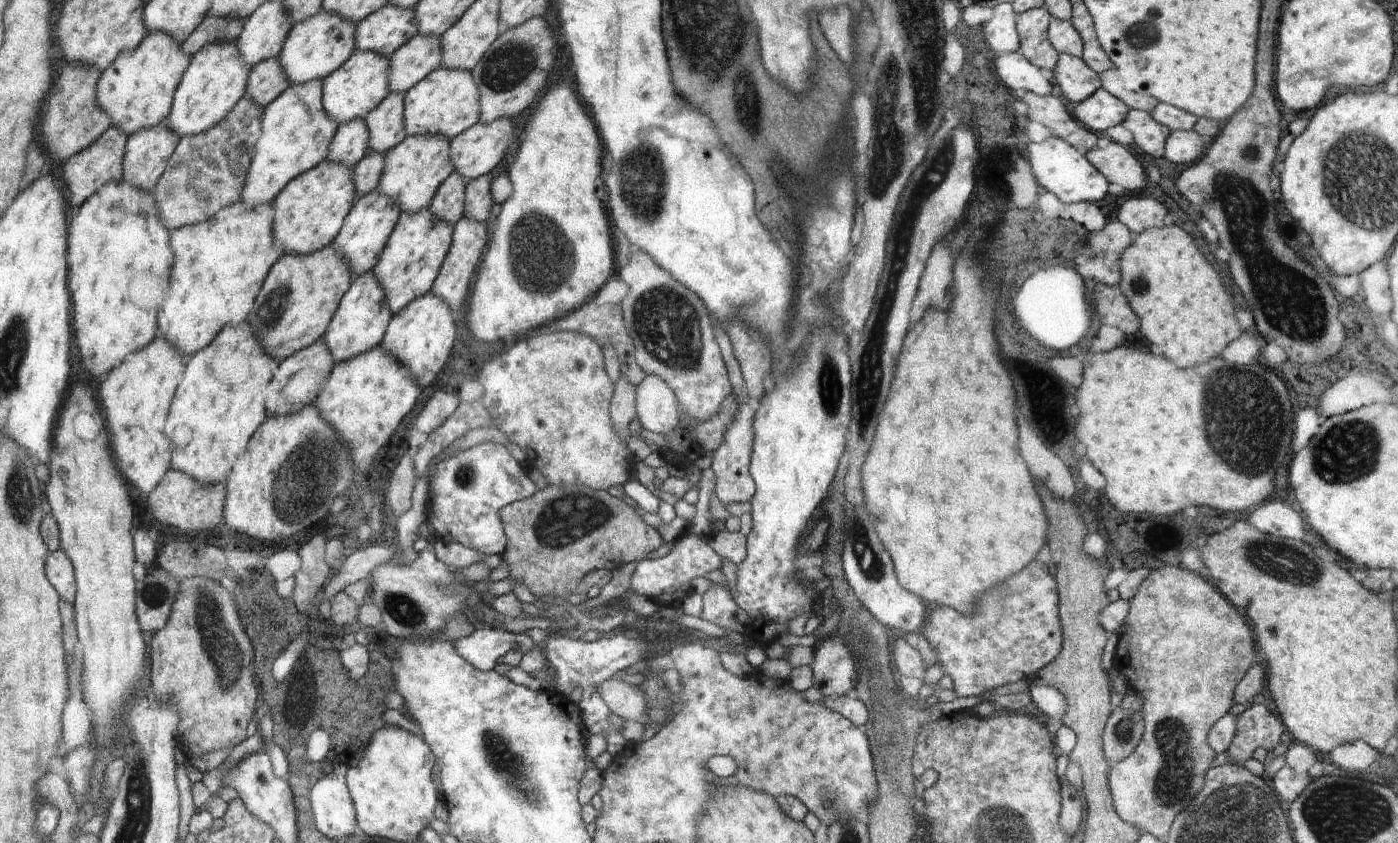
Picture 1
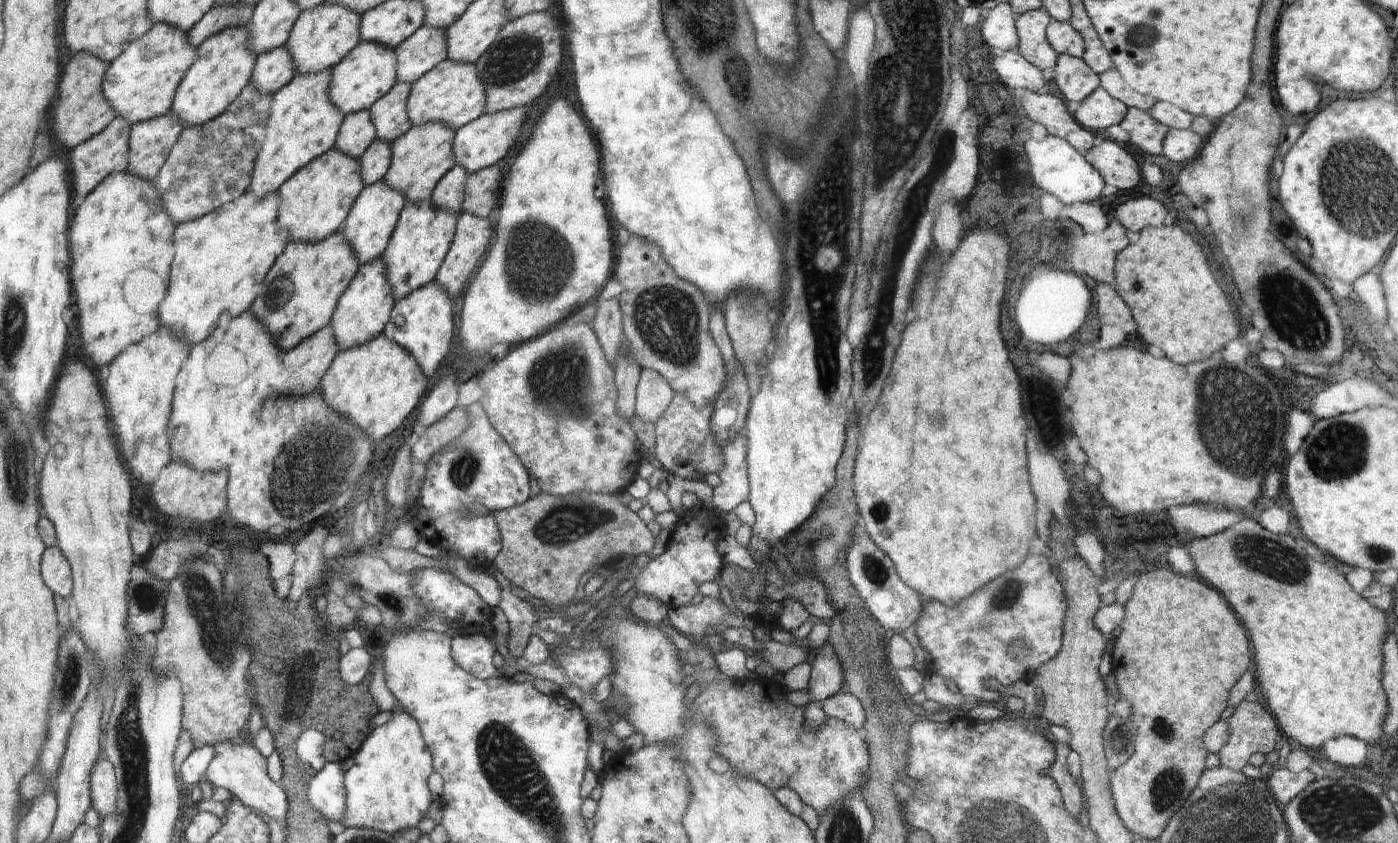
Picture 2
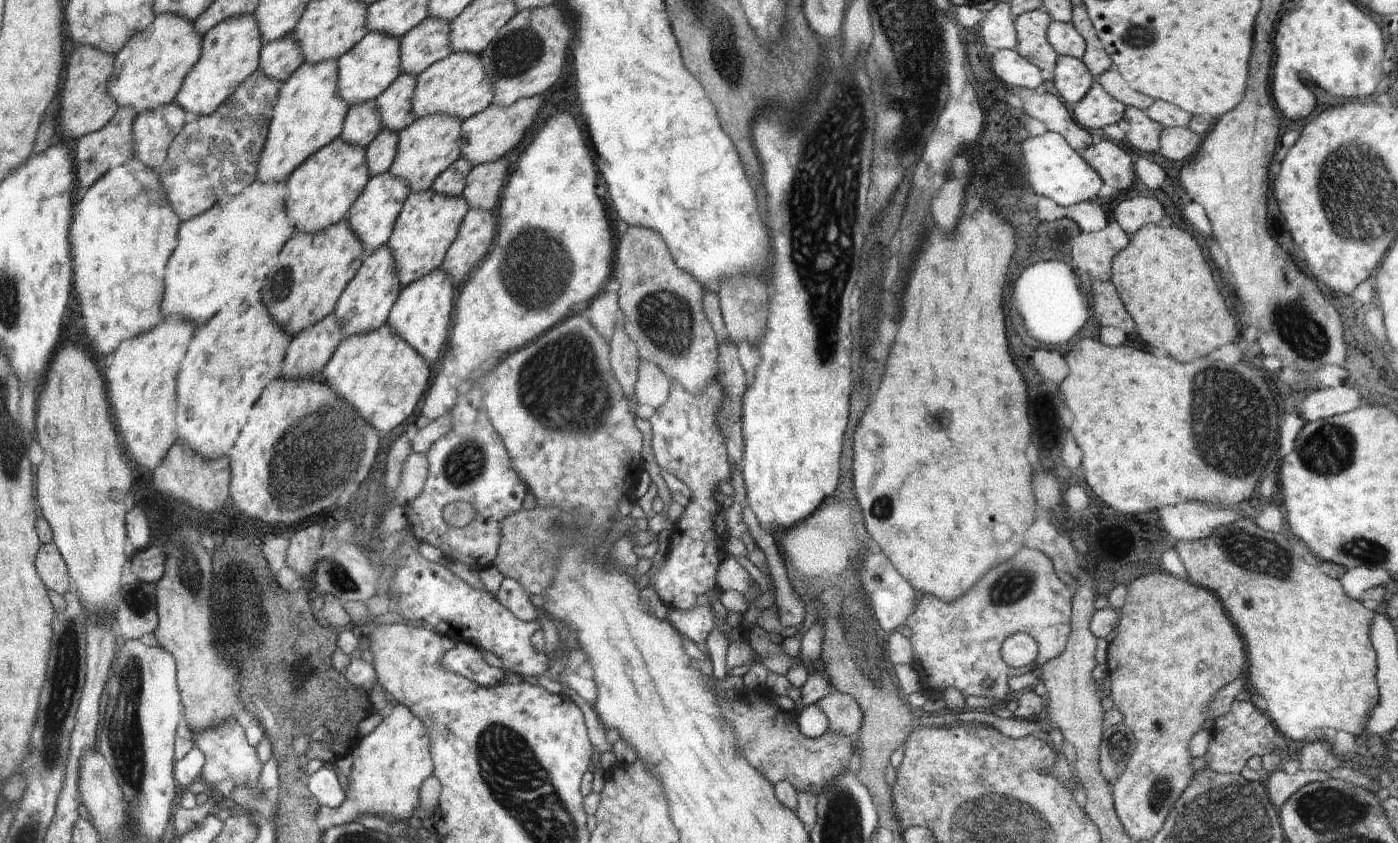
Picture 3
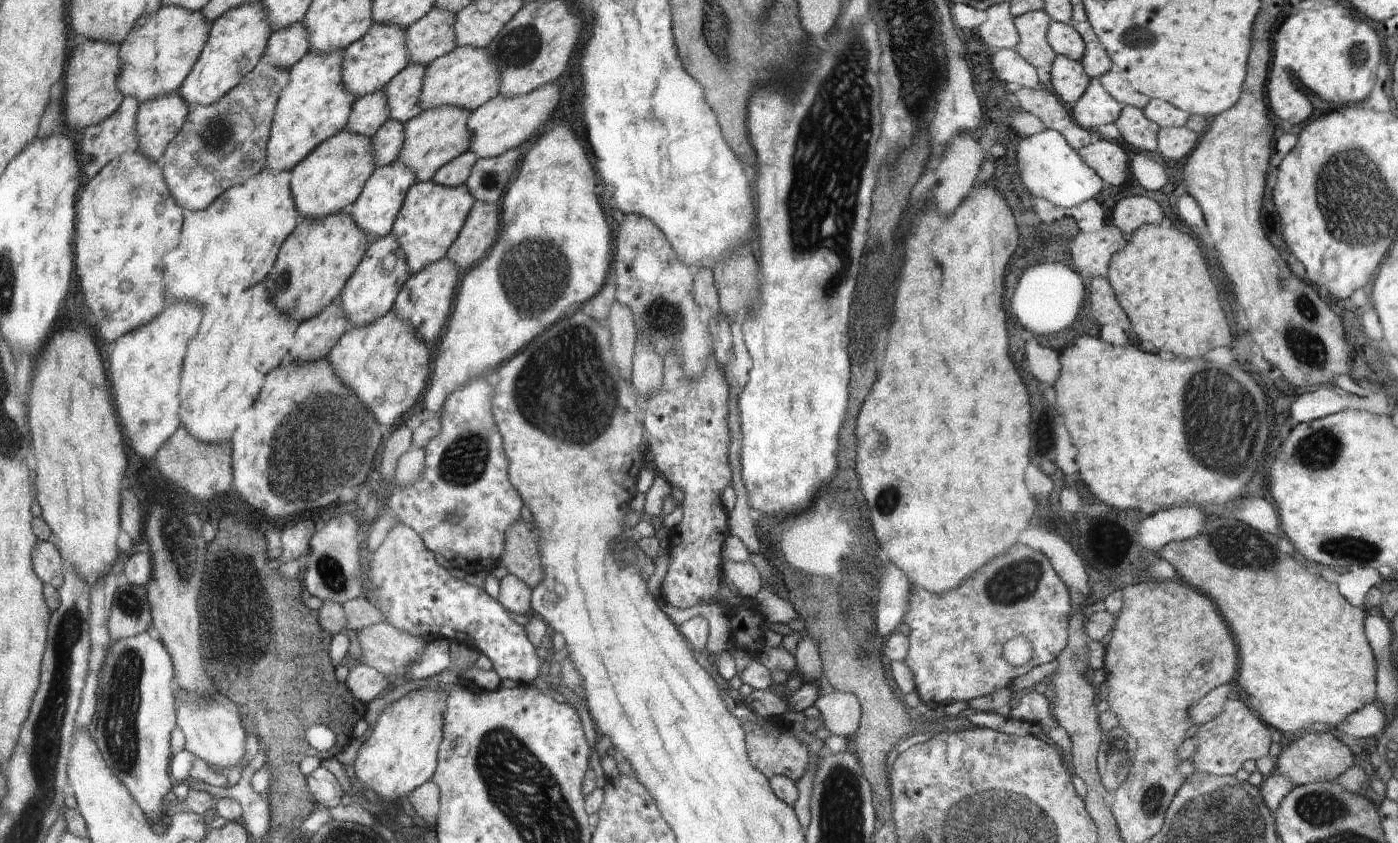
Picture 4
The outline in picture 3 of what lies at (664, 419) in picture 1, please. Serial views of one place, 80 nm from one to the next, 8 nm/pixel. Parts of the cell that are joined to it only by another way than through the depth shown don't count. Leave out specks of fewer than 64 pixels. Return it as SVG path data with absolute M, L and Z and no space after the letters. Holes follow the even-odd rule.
M639 359L633 398L655 410L668 398L671 382L654 361Z

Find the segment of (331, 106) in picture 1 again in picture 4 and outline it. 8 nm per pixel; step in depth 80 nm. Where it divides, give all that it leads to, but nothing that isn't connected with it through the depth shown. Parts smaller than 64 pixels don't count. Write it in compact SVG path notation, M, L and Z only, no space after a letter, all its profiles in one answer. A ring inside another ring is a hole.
M373 23L364 38L358 39L350 47L344 49L345 56L341 75L344 77L345 87L356 98L383 90L394 77L409 66L406 39L408 39L408 32L404 27L394 23Z

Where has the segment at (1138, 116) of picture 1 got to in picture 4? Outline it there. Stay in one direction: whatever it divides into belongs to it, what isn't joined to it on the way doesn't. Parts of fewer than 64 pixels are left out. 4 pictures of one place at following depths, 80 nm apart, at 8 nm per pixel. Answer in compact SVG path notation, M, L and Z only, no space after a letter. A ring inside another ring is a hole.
M1123 105L1120 116L1115 120L1121 137L1136 150L1157 150L1158 123L1148 120L1143 109Z

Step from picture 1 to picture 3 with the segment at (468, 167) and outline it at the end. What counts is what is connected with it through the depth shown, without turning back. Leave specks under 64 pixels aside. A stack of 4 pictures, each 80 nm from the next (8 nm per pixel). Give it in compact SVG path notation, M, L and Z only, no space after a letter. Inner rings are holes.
M531 96L521 98L518 102L508 106L490 104L484 111L467 118L462 123L461 128L462 157L468 159L474 165L492 162L504 157L504 154L508 154L514 146L520 144L528 126L532 126L534 116L540 110L542 102L544 102L542 96Z

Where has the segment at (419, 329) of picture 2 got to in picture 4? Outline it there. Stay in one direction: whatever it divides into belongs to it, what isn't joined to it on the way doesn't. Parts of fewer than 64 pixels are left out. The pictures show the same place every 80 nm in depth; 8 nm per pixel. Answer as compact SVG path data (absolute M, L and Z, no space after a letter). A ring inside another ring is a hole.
M445 257L437 260L436 263L430 263L424 270L410 275L408 282L401 288L400 294L397 296L396 306L393 307L393 310L416 329L418 336L426 344L434 342L440 336L442 328L447 326L448 318L446 316L452 306L452 294L454 294L454 288L458 282L458 274L460 274L460 267Z

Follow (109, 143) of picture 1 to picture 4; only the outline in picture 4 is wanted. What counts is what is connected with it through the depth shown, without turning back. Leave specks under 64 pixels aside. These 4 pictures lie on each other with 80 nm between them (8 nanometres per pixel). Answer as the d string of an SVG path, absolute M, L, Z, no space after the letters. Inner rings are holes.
M125 96L117 112L110 115L104 122L86 127L82 130L82 139L79 143L78 160L81 161L83 175L88 179L100 174L114 159L121 158L125 152L134 152L140 147L140 137L137 135L137 112L140 102L135 96Z

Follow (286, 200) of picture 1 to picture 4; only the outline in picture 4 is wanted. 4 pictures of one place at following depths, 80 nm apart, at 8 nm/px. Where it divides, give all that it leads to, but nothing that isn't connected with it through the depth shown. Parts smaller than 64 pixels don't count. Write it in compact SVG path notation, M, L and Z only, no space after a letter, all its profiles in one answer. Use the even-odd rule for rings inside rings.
M344 128L292 169L293 199L301 218L326 219L360 198L366 182L377 168L371 153L372 141L372 136Z

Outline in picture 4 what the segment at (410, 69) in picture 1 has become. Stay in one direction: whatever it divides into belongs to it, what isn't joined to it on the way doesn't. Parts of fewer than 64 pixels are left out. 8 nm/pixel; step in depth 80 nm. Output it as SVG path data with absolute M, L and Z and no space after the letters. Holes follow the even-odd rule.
M438 6L408 27L407 32L410 63L428 66L457 47L456 16Z

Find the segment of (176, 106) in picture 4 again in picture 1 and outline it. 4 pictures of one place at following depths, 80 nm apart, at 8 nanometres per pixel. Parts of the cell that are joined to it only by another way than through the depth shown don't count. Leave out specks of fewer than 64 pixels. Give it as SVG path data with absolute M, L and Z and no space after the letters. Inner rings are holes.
M162 120L153 127L133 132L128 136L124 160L124 179L138 188L152 190L160 175L166 170L168 158L172 156L179 139L179 134L167 127L166 120Z

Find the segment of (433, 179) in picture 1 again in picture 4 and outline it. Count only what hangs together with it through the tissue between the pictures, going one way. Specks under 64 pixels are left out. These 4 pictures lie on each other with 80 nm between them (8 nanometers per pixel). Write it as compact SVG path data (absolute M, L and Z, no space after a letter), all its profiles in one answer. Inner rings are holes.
M442 105L423 110L418 116L404 123L405 141L398 155L398 161L409 166L417 177L417 181L427 181L457 156L464 155L472 145L472 135L468 132L471 112L464 107Z

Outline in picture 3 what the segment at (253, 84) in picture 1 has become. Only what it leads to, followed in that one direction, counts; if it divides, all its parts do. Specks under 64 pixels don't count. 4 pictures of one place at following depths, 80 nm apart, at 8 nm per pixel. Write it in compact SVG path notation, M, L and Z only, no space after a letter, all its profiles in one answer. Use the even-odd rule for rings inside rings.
M293 34L264 44L260 69L276 80L286 80L303 62L304 53Z

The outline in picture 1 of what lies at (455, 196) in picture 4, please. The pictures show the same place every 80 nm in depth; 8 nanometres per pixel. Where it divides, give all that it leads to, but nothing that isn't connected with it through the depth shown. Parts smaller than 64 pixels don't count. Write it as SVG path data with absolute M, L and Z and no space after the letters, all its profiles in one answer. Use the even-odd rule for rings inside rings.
M429 206L416 212L401 212L400 222L386 244L380 262L373 268L377 279L385 288L392 313L401 311L418 296L432 290L452 248L454 227L448 221L439 219Z

